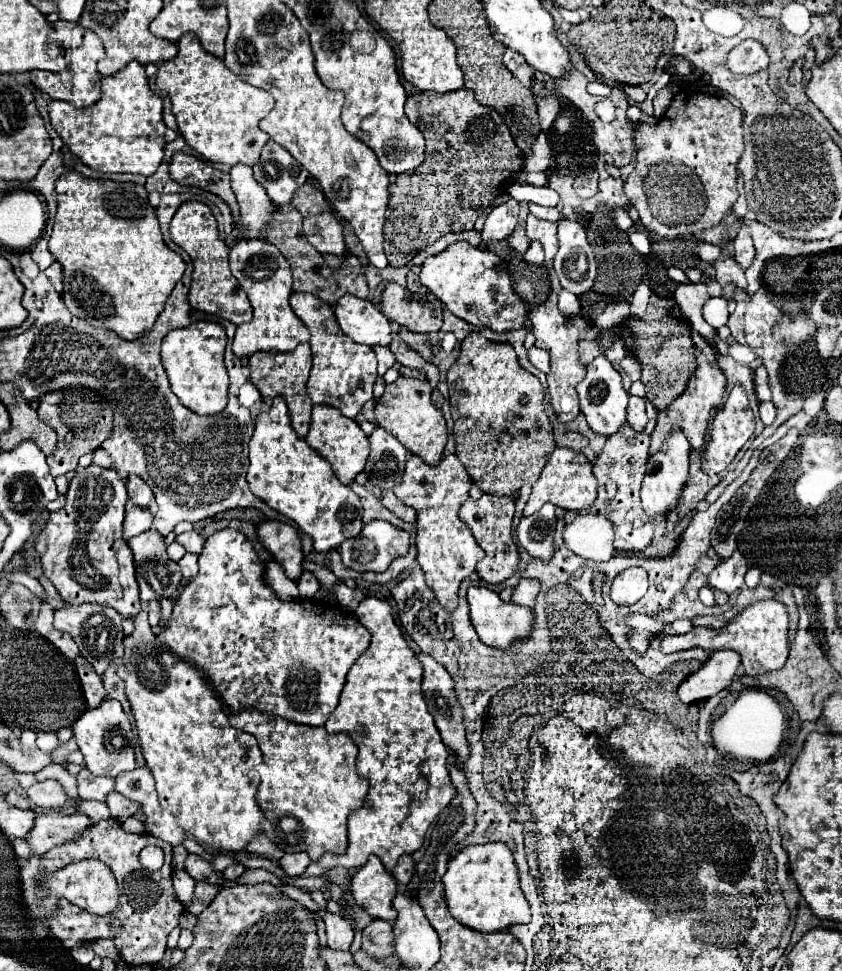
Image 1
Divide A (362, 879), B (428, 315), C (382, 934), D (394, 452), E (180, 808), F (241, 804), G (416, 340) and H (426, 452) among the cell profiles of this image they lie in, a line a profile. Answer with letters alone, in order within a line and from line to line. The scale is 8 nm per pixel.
A
B
C
D
E F
G
H

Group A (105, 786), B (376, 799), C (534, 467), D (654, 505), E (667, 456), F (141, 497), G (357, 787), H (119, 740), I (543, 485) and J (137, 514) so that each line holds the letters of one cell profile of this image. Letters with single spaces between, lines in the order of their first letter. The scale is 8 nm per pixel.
A
B
C
D E
F
G
H
I
J

